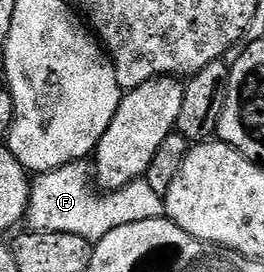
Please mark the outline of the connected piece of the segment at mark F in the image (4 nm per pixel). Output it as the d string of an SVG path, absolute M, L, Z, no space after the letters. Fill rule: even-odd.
M79 161L58 167L55 171L43 171L31 182L30 208L26 211L25 226L31 231L48 233L76 233L91 241L104 238L120 225L136 225L136 221L152 221L165 216L163 196L146 183L145 178L124 185L118 191L97 193L96 180L89 162Z

